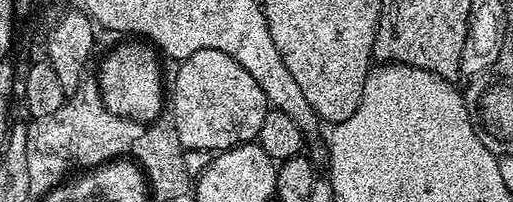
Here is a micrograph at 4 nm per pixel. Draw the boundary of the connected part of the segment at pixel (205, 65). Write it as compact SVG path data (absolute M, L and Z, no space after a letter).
M198 50L198 54L190 54L190 58L179 61L177 68L180 69L177 70L176 81L172 84L172 115L170 115L170 120L175 125L177 136L184 149L206 150L215 154L225 152L227 148L233 148L239 144L253 143L259 137L262 130L262 118L266 118L266 114L270 111L268 99L262 86L258 86L258 82L254 82L254 78L250 78L250 74L246 74L246 70L242 70L242 66L238 66L238 62L234 62L234 58L230 58L230 54L222 54L222 50Z

